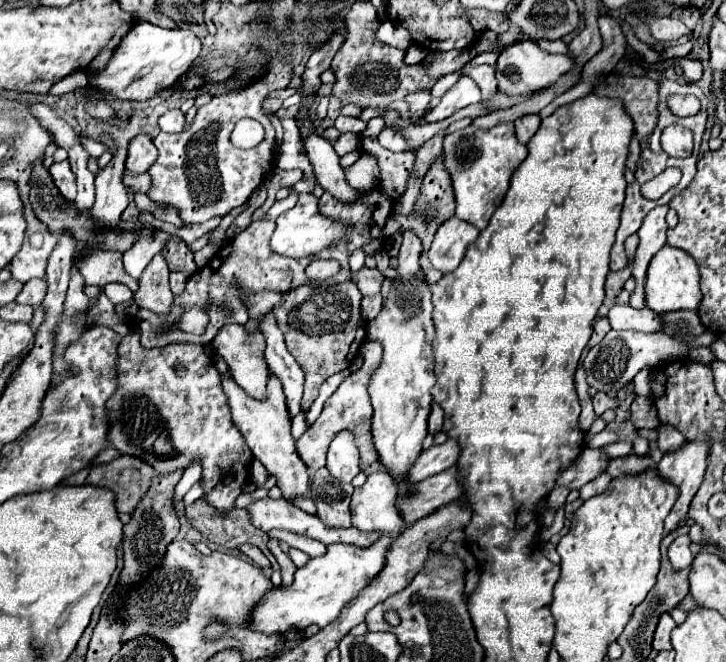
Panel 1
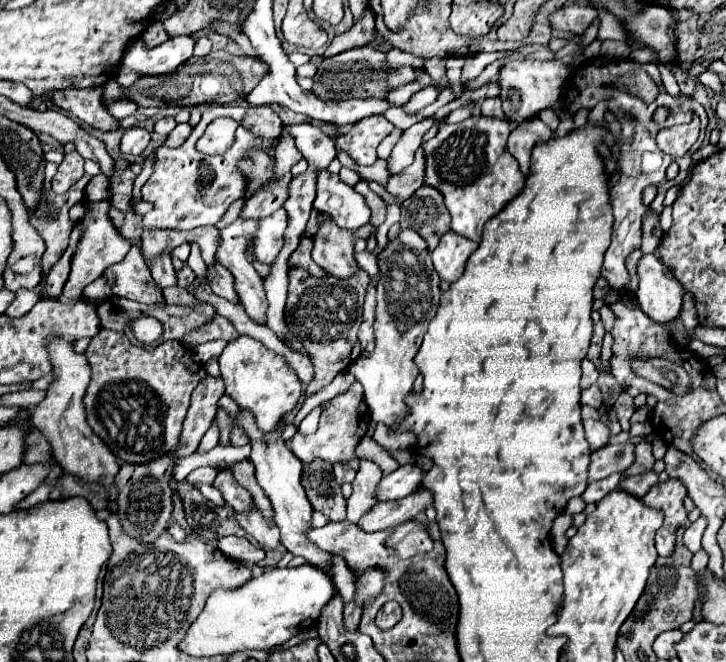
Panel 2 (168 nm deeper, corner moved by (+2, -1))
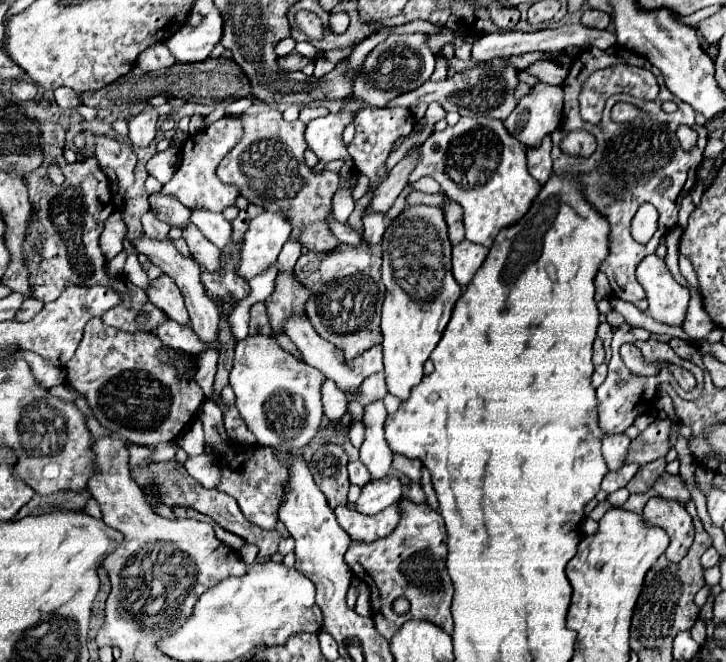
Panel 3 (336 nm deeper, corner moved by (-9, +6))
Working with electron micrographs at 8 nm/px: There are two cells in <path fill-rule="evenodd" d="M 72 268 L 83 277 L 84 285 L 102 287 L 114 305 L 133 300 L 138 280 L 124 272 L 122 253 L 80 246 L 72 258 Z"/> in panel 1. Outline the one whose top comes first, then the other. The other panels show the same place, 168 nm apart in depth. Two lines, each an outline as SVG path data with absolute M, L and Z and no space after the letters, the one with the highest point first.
M80 246L72 258L72 268L83 277L84 285L103 287L107 283L123 283L135 294L138 280L124 272L122 253Z
M107 283L102 287L107 297L114 305L133 300L134 293L123 283Z

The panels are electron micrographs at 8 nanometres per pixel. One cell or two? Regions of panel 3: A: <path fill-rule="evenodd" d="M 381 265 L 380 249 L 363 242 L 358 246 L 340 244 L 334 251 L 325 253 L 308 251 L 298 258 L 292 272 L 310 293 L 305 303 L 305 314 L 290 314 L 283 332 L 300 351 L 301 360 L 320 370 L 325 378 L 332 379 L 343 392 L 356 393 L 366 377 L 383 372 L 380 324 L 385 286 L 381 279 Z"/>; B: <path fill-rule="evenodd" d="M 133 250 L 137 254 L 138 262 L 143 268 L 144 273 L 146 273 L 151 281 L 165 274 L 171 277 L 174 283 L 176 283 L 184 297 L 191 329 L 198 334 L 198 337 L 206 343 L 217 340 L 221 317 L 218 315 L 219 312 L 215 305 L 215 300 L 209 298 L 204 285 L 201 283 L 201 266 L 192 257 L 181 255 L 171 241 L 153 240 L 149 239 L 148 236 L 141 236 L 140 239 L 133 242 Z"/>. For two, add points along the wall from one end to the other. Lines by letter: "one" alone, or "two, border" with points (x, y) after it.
A: two, border (305, 314), (315, 332), (332, 342), (347, 359), (380, 344)
B: two, border (137, 254), (141, 252), (144, 254), (164, 273)

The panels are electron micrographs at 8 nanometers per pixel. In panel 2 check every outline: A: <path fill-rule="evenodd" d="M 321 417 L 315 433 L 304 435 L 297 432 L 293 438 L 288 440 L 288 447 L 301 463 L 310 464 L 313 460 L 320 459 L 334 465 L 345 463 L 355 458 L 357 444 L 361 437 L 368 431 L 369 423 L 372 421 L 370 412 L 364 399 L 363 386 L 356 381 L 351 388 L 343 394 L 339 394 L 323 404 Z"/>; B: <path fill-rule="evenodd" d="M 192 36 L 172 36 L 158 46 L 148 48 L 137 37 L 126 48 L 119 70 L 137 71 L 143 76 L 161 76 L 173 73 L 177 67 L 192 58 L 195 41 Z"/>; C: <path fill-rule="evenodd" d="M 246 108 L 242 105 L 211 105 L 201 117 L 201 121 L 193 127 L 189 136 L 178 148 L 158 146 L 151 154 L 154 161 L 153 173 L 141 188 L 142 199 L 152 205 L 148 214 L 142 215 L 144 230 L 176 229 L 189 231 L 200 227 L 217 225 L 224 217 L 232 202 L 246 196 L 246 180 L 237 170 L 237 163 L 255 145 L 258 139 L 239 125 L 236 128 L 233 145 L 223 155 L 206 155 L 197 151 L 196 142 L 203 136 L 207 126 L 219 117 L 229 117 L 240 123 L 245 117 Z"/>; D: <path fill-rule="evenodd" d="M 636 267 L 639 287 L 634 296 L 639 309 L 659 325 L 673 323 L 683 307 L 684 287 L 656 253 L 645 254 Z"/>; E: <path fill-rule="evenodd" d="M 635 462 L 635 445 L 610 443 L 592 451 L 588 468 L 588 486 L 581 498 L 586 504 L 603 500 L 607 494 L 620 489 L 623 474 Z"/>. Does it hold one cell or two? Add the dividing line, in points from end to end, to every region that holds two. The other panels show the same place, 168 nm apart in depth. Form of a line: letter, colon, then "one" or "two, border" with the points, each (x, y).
A: one
B: one
C: one
D: one
E: two, border (622, 474), (613, 472), (602, 479), (588, 483)

